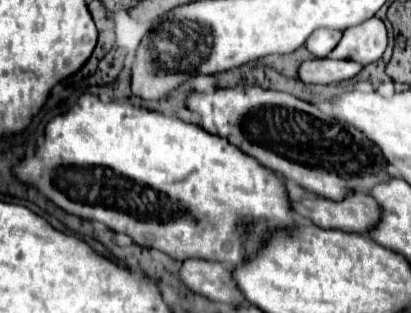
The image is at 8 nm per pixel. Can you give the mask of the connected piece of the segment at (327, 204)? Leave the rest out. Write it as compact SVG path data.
M351 192L345 200L299 200L293 202L293 210L311 220L315 226L323 230L341 230L341 232L355 232L367 234L369 228L377 226L381 218L381 208L377 208L377 200L363 192Z

